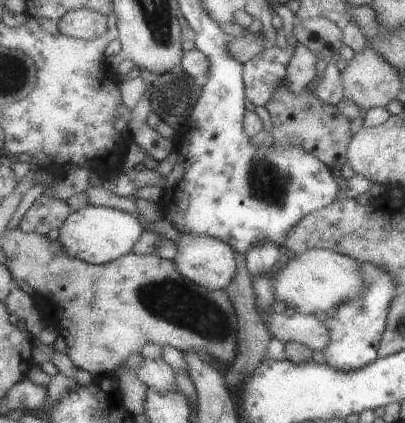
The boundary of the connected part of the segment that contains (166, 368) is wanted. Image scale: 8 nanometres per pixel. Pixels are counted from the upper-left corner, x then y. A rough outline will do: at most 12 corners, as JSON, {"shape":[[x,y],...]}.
{"shape":[[142,357],[138,379],[156,393],[177,389],[174,371],[162,357]]}

